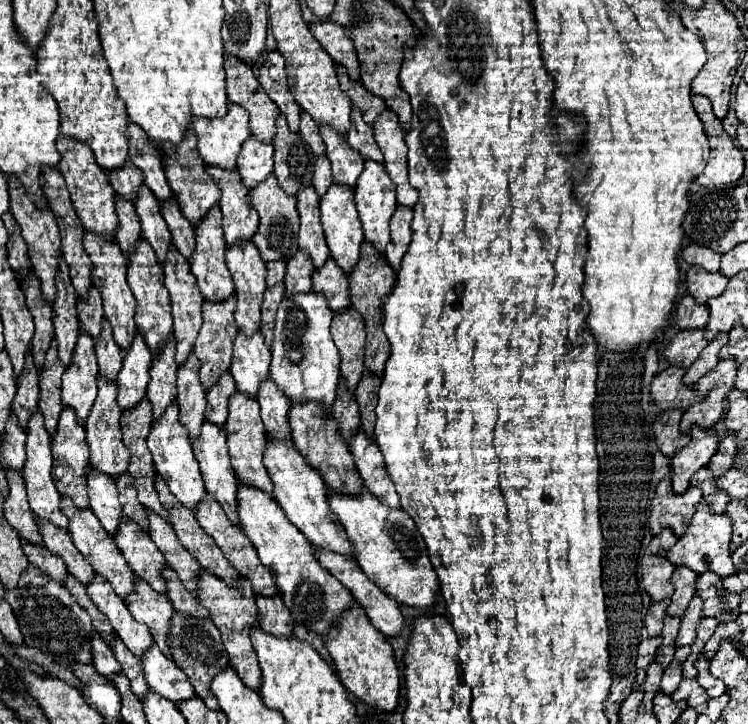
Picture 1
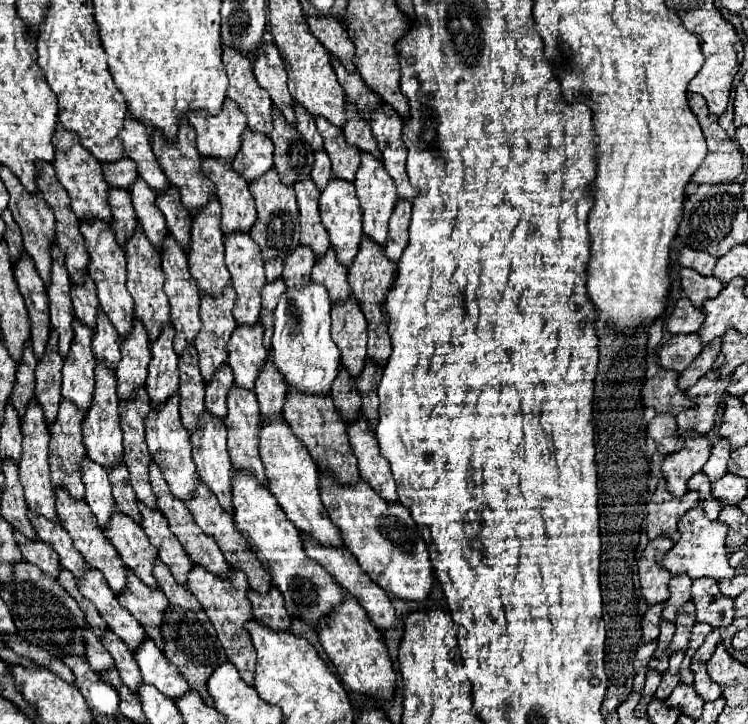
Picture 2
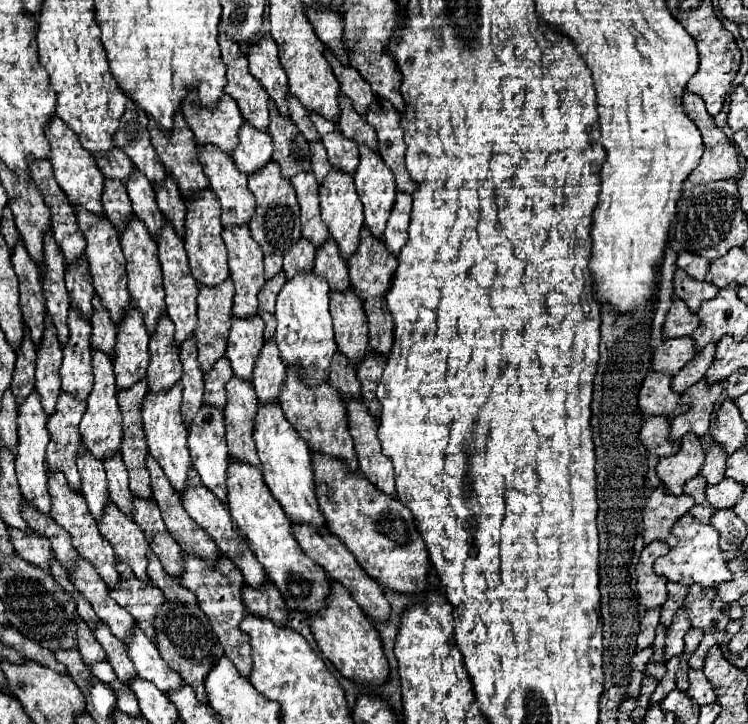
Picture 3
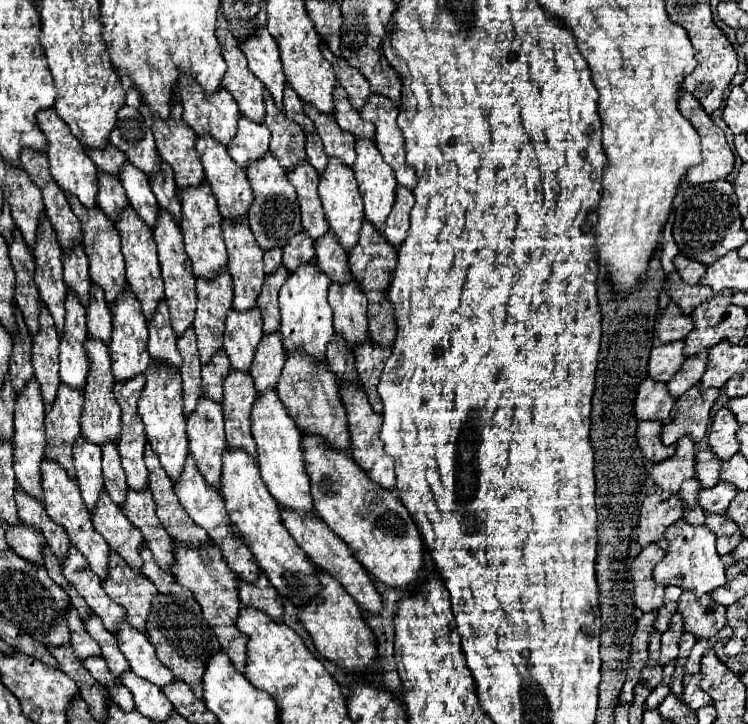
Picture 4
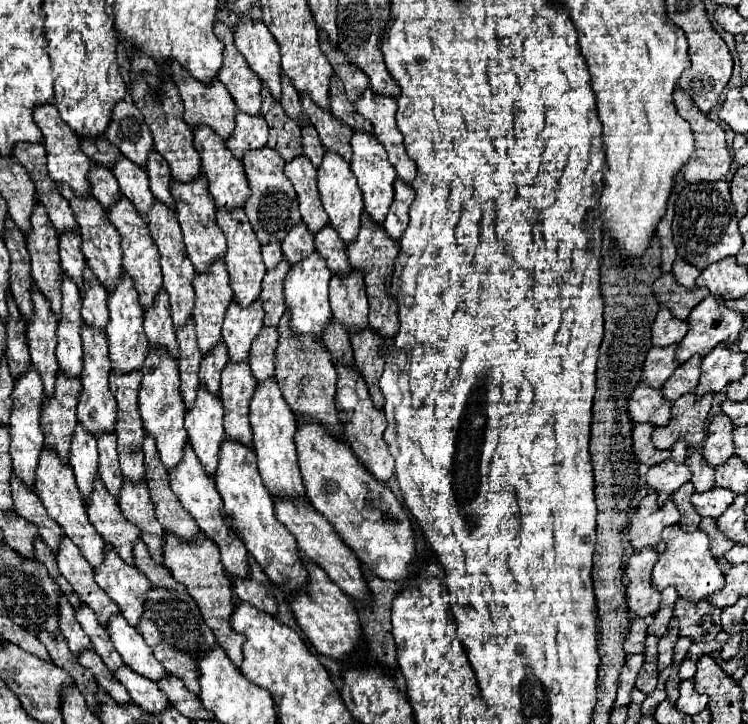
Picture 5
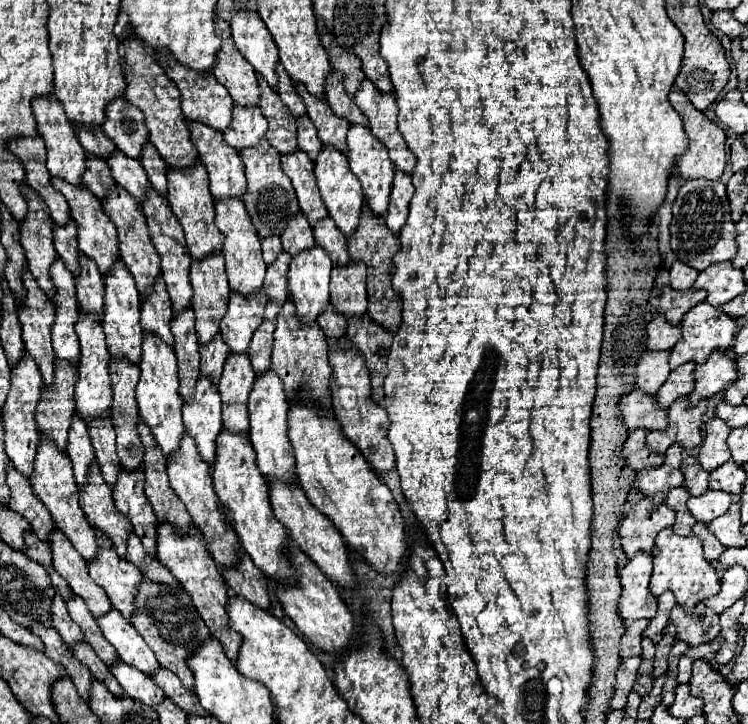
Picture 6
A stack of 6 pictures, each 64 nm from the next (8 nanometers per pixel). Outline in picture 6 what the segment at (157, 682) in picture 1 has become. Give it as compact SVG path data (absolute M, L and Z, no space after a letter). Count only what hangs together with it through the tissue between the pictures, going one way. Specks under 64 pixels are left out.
M112 608L108 614L98 618L96 622L102 628L102 634L106 636L106 640L116 648L122 662L134 666L136 670L148 676L154 676L154 672L158 672L160 664L154 652L144 642L144 638L136 632L136 628L130 622L126 622L122 614L118 614L118 610Z

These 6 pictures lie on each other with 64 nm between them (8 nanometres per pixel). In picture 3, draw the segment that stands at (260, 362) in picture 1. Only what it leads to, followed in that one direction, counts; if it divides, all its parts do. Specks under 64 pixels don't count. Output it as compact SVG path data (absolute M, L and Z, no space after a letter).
M254 316L248 320L232 318L226 358L230 360L236 378L246 382L252 380L254 364L264 346L262 334L264 334L264 322L260 316Z

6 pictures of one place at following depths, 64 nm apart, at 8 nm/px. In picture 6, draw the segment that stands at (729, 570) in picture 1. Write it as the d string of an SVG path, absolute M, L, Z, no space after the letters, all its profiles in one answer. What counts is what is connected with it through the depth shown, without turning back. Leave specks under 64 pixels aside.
M666 528L658 534L656 542L658 554L654 556L654 572L650 582L650 592L654 596L660 596L664 590L672 590L676 596L676 602L690 614L694 606L720 590L720 578L712 562L704 558L702 540L696 536L678 536L672 528Z

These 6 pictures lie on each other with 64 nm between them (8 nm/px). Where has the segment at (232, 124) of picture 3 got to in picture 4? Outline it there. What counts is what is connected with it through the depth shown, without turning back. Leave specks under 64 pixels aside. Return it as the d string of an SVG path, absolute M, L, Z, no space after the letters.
M182 76L178 80L178 88L180 88L180 102L184 106L184 120L186 124L198 134L210 134L216 142L228 146L232 142L232 138L236 136L236 124L240 120L240 110L238 110L238 104L236 100L224 90L220 88L216 94L208 96L202 92L202 88L198 86L198 82L194 82L192 78L188 76Z

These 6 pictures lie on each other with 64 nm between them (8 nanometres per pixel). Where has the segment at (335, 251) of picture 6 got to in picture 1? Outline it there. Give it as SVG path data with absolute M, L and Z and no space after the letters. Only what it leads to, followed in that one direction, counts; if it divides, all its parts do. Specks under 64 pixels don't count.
M332 258L326 260L326 264L312 274L314 292L322 294L328 300L328 306L334 314L344 312L350 306L348 296L348 276Z

